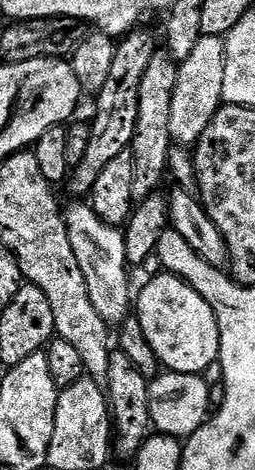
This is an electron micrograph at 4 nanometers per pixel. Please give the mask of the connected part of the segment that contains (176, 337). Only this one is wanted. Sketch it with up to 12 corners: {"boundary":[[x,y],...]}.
{"boundary":[[158,273],[136,322],[167,371],[218,363],[220,329],[193,283]]}

